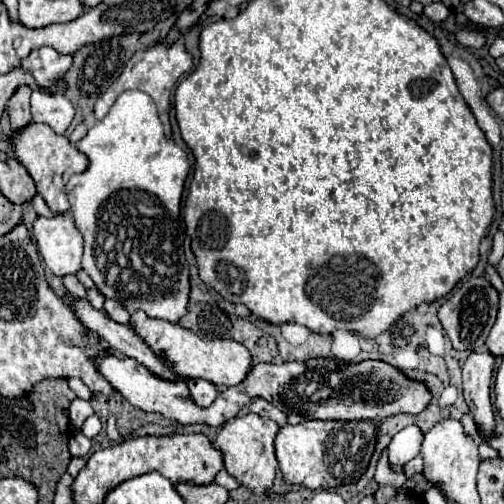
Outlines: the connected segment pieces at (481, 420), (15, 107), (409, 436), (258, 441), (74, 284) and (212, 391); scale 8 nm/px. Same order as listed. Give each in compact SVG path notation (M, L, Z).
M489 351L469 353L463 365L463 395L483 435L491 435L495 429L495 419L489 401L493 365L495 357Z
M19 87L19 91L15 91L15 95L7 103L7 111L11 117L11 129L13 131L21 131L33 121L31 109L29 109L29 97L31 97L31 89Z
M415 425L399 431L389 445L389 465L405 465L407 461L411 461L415 455L419 455L421 441L423 435Z
M249 413L245 417L235 417L227 421L213 443L219 451L223 451L227 473L233 475L241 485L249 487L255 495L265 493L277 475L277 457L273 447L273 439L277 431L279 425L273 419L261 417L257 413Z
M67 275L67 277L63 277L63 283L65 283L65 287L67 287L75 297L79 297L79 299L87 299L87 289L77 281L77 277Z
M189 379L187 385L189 385L189 391L191 391L193 403L197 407L203 407L203 409L209 407L215 401L215 397L219 395L217 387L213 383L205 381L205 379Z

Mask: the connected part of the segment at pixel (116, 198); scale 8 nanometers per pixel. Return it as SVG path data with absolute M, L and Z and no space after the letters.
M125 91L119 95L105 119L97 121L75 147L89 159L87 171L73 175L67 183L71 215L85 237L83 269L103 297L119 301L129 313L145 311L147 317L177 323L185 317L189 303L189 269L185 265L183 239L179 237L181 195L189 175L185 151L165 139L157 107L143 91Z

